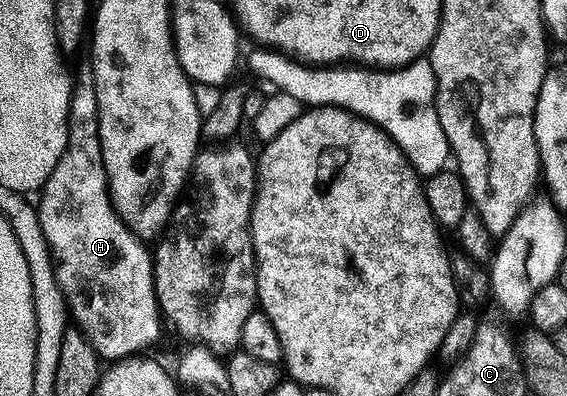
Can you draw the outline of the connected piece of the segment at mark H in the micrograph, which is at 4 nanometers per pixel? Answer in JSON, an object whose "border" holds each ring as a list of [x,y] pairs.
{"border":[[[58,161],[48,179],[37,194],[36,208],[40,221],[40,231],[49,249],[58,249],[66,261],[82,265],[94,281],[102,281],[110,289],[110,301],[106,301],[106,317],[110,317],[110,333],[106,333],[106,349],[98,354],[99,358],[113,363],[124,357],[141,354],[158,337],[164,326],[158,307],[158,296],[154,293],[154,262],[152,253],[143,242],[138,240],[126,224],[119,219],[114,205],[110,201],[110,189],[106,186],[106,177],[76,177],[65,174],[63,163]]]}

